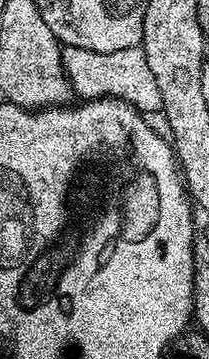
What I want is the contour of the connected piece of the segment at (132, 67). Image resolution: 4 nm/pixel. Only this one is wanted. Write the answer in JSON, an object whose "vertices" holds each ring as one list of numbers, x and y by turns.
{"vertices":[[140,45,126,47,126,51,86,51,86,47,63,46,62,63,72,84,73,94,85,101,96,101,99,97,117,97,135,105,145,115,159,114,163,110,162,90,146,63,146,55]]}

